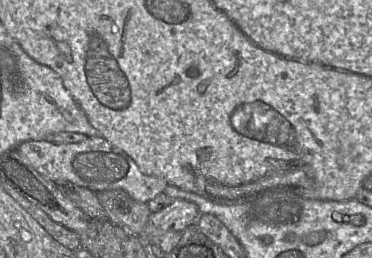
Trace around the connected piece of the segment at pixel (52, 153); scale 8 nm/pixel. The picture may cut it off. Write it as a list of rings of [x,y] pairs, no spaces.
[[[88,137],[79,143],[52,143],[46,140],[26,141],[16,147],[20,158],[53,182],[70,182],[95,193],[122,190],[134,200],[147,203],[164,193],[165,179],[141,172],[135,161],[103,137]]]

